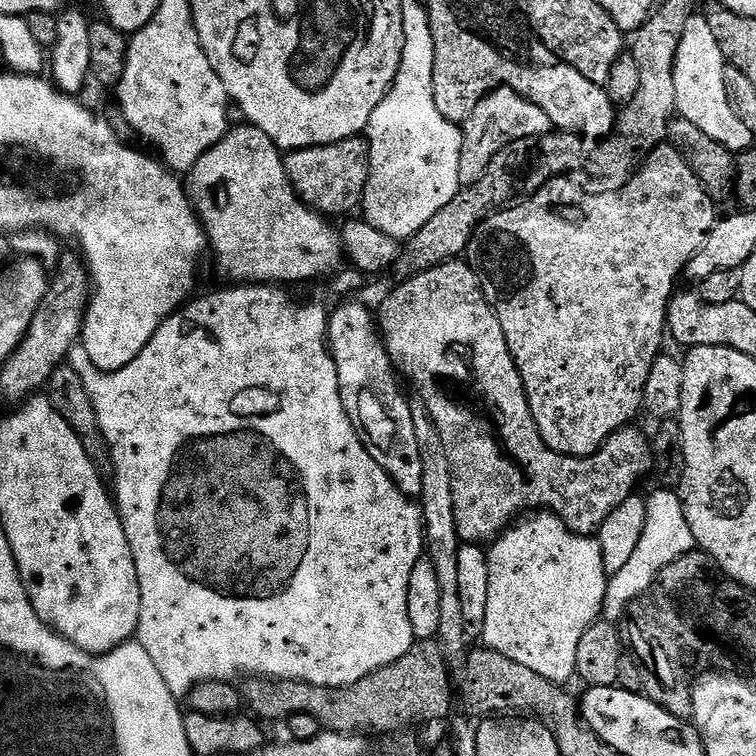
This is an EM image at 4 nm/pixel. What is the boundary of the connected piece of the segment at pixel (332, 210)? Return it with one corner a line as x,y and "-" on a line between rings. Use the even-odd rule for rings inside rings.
351,136
333,144
292,150
284,156
284,169
302,203
325,218
344,218
352,214
347,212
355,208
357,211
364,202
364,191
370,174
368,141
360,136

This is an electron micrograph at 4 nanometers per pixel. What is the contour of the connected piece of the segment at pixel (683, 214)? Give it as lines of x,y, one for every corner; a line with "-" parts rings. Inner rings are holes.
659,146
647,153
645,160
648,161
645,164
643,161
635,169
627,183
612,190
616,192
600,192
597,196
587,192
582,185
575,184
572,181
575,179
567,175
555,177
546,182
543,188
537,188
531,193
526,198
529,200
524,200
521,204
513,203
499,212
492,213
483,224
476,227
476,233
472,235
472,241
468,244
467,263
476,273
480,288
506,334
506,342
510,346
510,354
524,383
534,422
546,446
550,446
550,450
554,450
560,456
593,456
616,431
631,425
635,421
632,419
638,414
641,415
647,375
662,352
660,339
665,339
666,336
668,302
677,291
676,279
682,276
694,254
702,250
708,231
716,225
718,219
717,205
708,197
702,182
698,182
694,170
690,170
690,166
677,148

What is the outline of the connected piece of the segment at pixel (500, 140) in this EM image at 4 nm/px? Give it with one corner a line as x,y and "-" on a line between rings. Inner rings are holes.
496,88
491,94
484,96
478,106
474,106
474,114
470,114
468,121
462,125
464,141
460,155
461,185
478,182
478,178
492,165
498,152
516,139
531,136
539,138
553,131
553,128
550,118
546,118
543,110
534,106
534,102
522,98
512,88

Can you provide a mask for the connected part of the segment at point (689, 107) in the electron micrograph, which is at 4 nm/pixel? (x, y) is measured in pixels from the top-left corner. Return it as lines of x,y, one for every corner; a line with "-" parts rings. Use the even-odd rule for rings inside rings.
694,14
686,22
685,33
682,34
676,56
674,87
677,91
676,112
683,119
694,122
702,134
714,138
722,146
726,146
733,154
747,152
753,147
750,130
746,130
742,118
734,114
730,98
726,94
724,69
726,61
718,46
718,38
714,38
714,30
710,30
707,15

